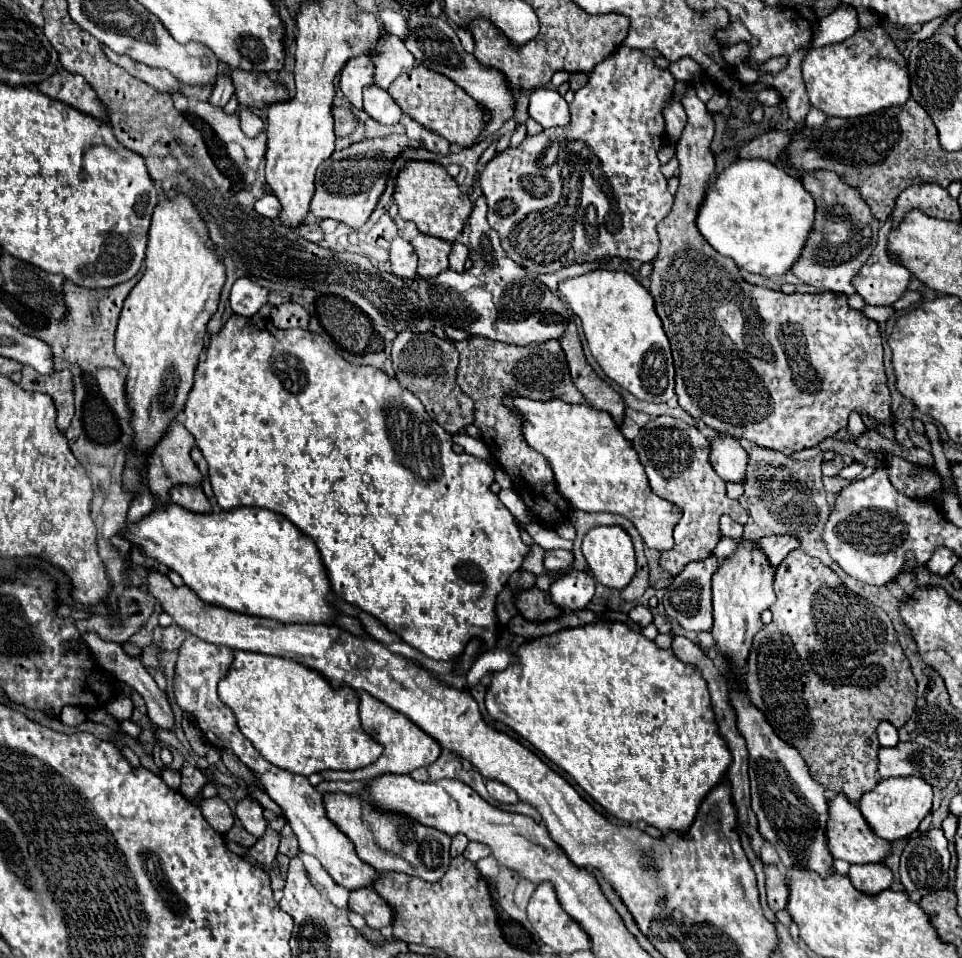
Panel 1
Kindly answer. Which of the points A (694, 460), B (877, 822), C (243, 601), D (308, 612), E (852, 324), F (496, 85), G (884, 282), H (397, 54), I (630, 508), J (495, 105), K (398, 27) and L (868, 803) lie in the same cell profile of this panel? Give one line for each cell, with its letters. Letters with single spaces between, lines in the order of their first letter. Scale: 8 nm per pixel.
A
B L
C D
E
F J
G
H
I
K

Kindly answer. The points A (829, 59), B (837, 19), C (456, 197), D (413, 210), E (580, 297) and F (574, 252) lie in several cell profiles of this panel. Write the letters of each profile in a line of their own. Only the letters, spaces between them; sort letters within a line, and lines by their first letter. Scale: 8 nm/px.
A
B
C D
E
F

